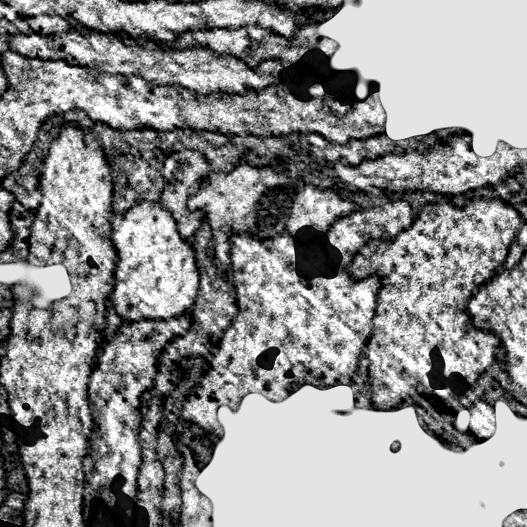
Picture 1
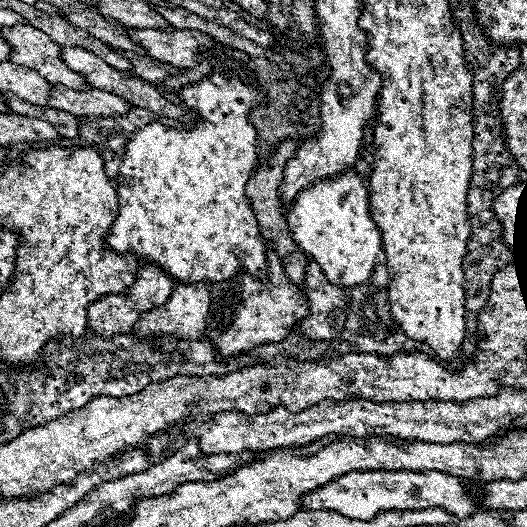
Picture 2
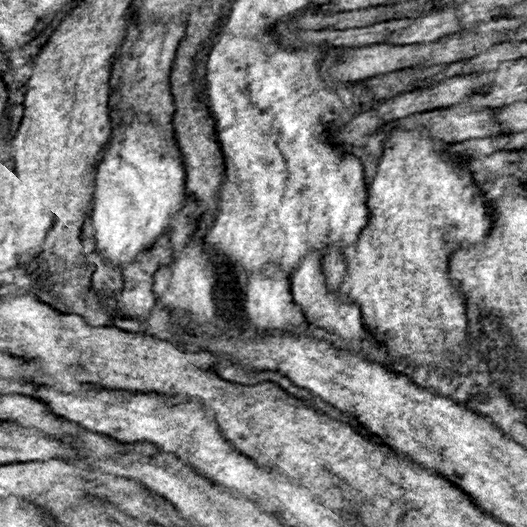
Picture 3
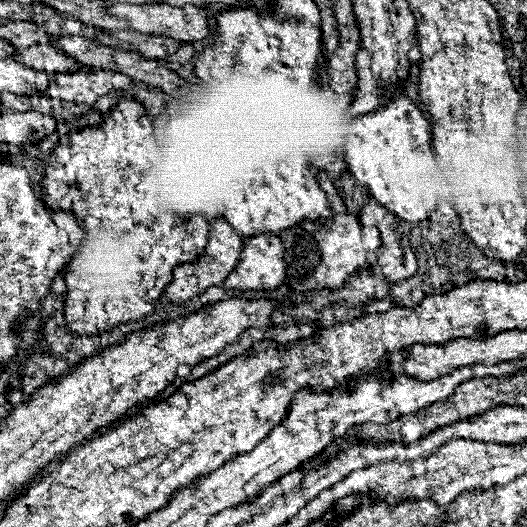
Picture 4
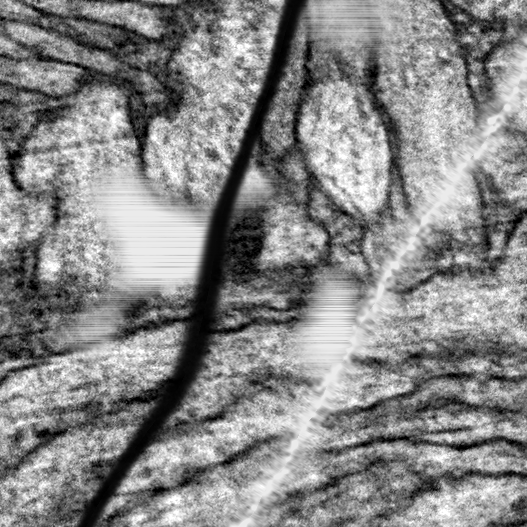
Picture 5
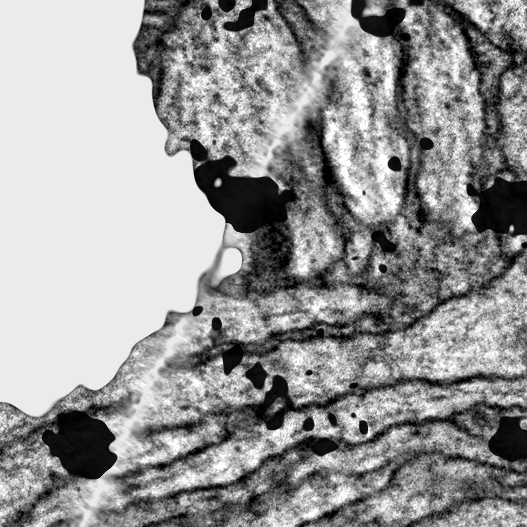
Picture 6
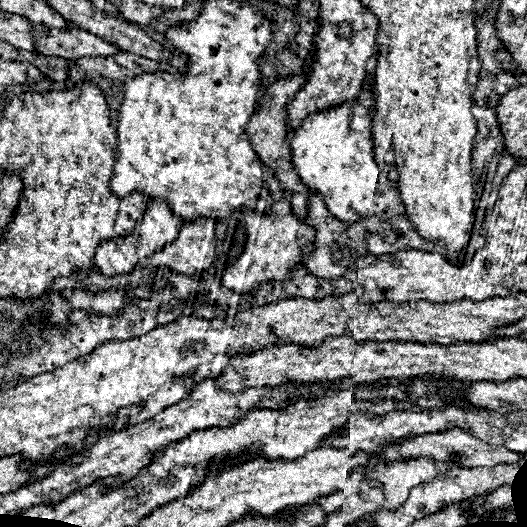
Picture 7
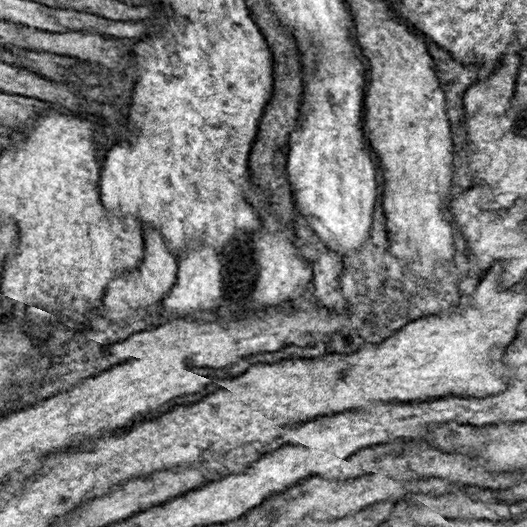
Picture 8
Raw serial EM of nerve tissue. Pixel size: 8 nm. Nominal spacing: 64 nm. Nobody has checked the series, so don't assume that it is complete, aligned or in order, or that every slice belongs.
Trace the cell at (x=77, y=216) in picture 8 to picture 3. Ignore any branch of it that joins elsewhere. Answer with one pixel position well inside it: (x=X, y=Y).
(x=420, y=209)

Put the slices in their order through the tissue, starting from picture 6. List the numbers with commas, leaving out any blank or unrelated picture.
6, 8, 5, 3, 4, 1, 7, 2

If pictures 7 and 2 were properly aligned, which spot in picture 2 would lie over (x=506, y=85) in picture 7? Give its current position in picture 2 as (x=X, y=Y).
(x=499, y=184)

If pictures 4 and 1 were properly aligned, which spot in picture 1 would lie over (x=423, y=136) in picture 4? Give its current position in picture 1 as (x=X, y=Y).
(x=115, y=284)

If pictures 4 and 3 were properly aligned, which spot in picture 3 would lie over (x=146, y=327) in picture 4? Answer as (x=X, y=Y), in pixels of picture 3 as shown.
(x=386, y=369)

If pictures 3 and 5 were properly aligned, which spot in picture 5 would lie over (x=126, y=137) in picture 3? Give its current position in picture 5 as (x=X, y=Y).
(x=355, y=96)

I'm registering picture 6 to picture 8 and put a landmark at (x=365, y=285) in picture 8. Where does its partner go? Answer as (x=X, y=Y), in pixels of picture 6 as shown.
(x=397, y=265)

